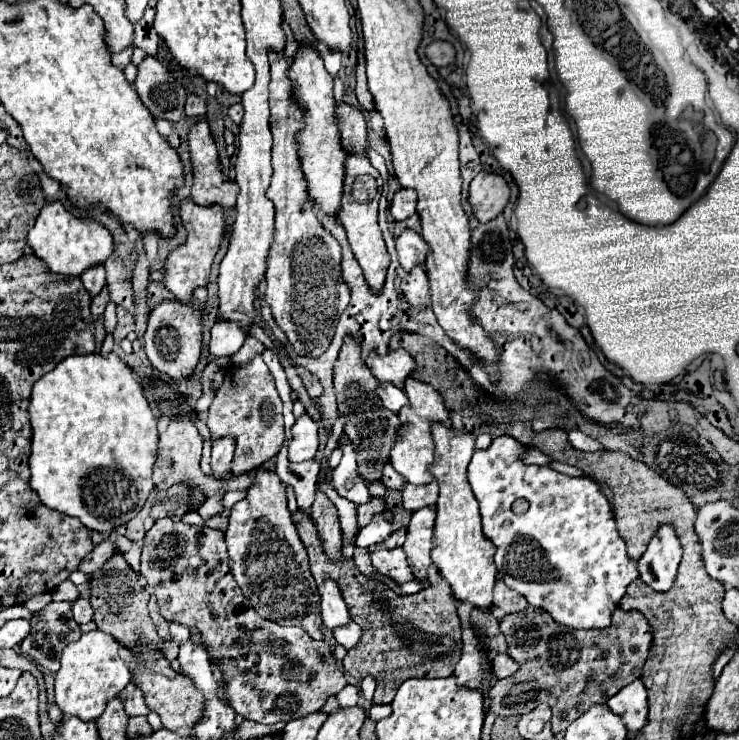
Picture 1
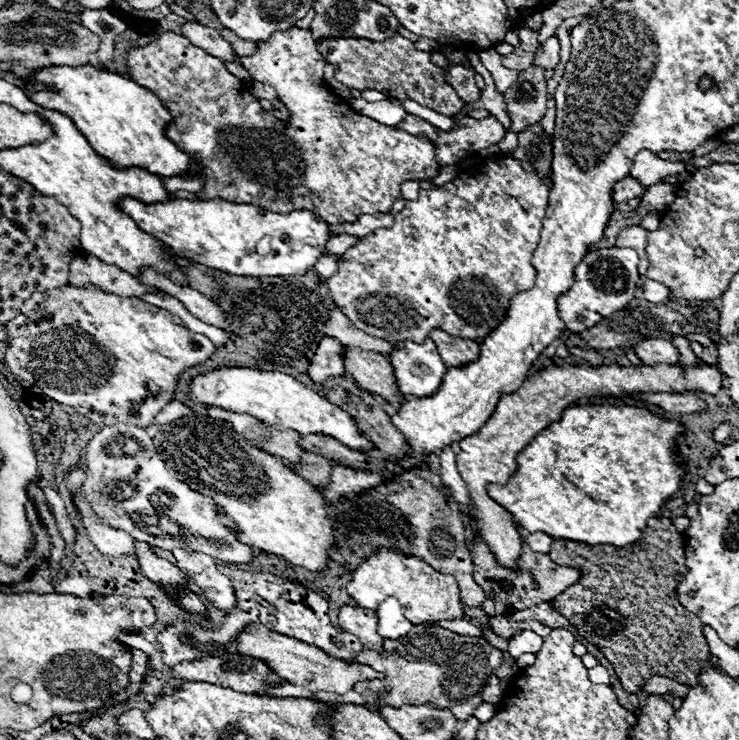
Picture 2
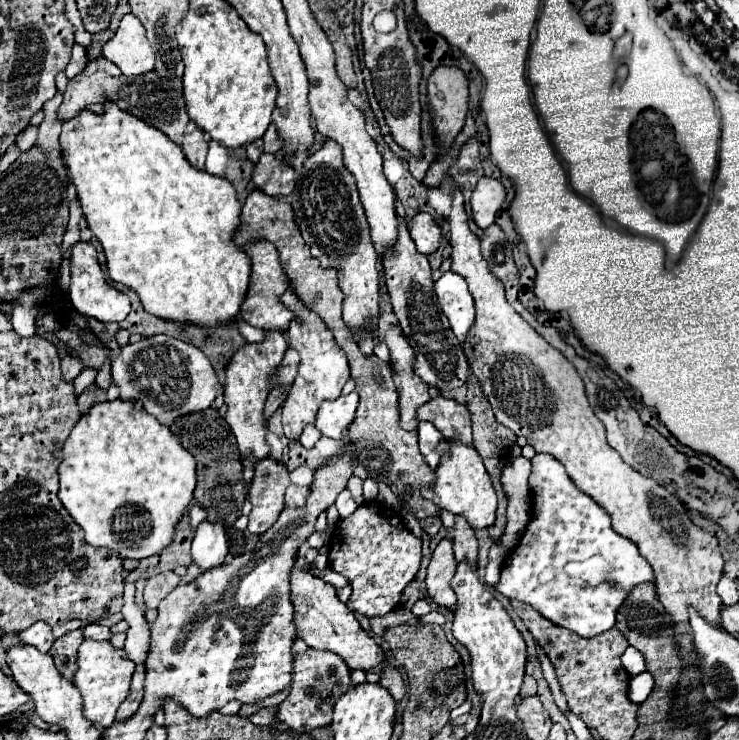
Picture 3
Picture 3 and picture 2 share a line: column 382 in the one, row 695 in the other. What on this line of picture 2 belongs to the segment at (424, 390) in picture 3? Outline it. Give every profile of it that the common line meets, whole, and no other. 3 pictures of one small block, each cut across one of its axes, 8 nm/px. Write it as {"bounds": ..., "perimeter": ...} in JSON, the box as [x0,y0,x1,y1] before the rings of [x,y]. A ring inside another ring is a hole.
{"bounds":[228,624,384,696],"perimeter":[[[250,624],[238,636],[238,640],[232,646],[228,646],[228,652],[236,652],[236,654],[266,660],[278,672],[278,676],[282,676],[290,684],[304,686],[310,692],[320,690],[320,692],[330,692],[330,694],[336,694],[336,696],[344,696],[348,690],[354,688],[356,682],[374,680],[374,678],[382,680],[384,678],[380,672],[376,672],[370,666],[356,664],[356,662],[346,662],[342,658],[332,658],[326,652],[322,652],[320,648],[314,648],[310,644],[302,644],[300,640],[294,640],[294,638],[288,638],[288,636],[278,636],[276,632],[270,632],[262,624]]]}

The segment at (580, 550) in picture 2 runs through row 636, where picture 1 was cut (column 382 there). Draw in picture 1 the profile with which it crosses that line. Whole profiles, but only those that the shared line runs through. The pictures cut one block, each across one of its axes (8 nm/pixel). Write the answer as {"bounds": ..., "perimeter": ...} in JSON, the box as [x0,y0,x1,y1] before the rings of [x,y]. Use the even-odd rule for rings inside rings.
{"bounds":[292,510,462,704],"perimeter":[[[298,510],[292,514],[292,520],[308,550],[310,572],[316,578],[316,584],[320,586],[328,576],[334,578],[342,590],[352,620],[362,628],[358,646],[348,650],[342,664],[344,670],[356,680],[372,676],[378,682],[372,704],[390,704],[398,686],[408,678],[448,678],[454,674],[452,662],[434,662],[450,656],[458,658],[462,652],[460,620],[454,616],[456,612],[452,612],[452,592],[444,580],[440,580],[438,586],[428,586],[418,594],[398,596],[386,584],[362,576],[352,560],[342,558],[342,562],[326,562],[326,554],[322,554],[322,544],[318,542],[318,532],[314,530],[312,518]]]}

